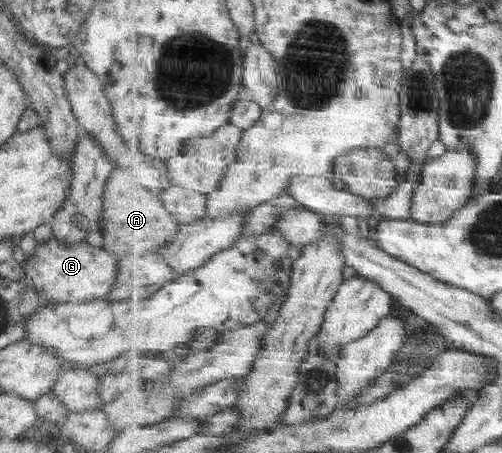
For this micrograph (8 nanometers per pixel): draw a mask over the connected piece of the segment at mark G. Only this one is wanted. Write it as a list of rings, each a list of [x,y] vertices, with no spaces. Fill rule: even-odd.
[[[51,238],[44,244],[38,244],[33,256],[20,263],[25,275],[21,283],[37,290],[45,299],[57,303],[90,302],[106,299],[113,289],[118,274],[118,263],[111,252],[103,247],[94,247],[86,241],[71,244],[59,243]]]

